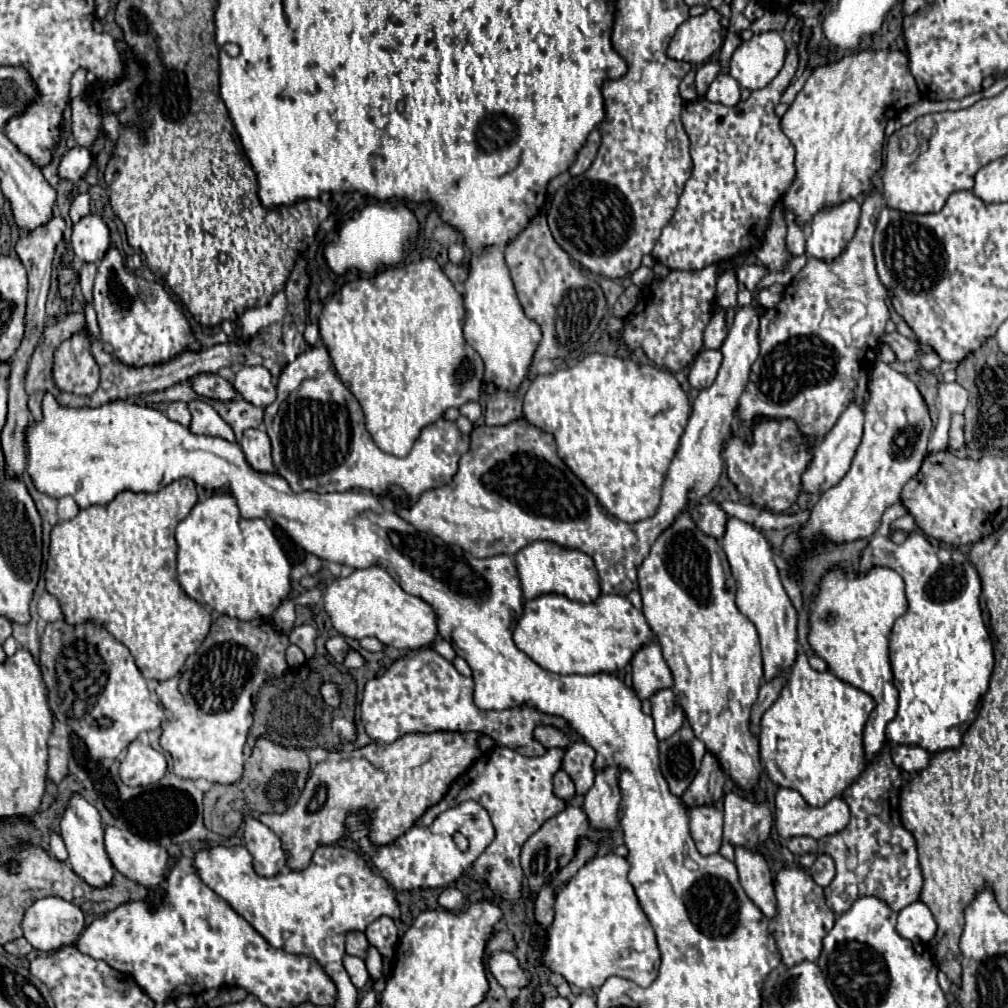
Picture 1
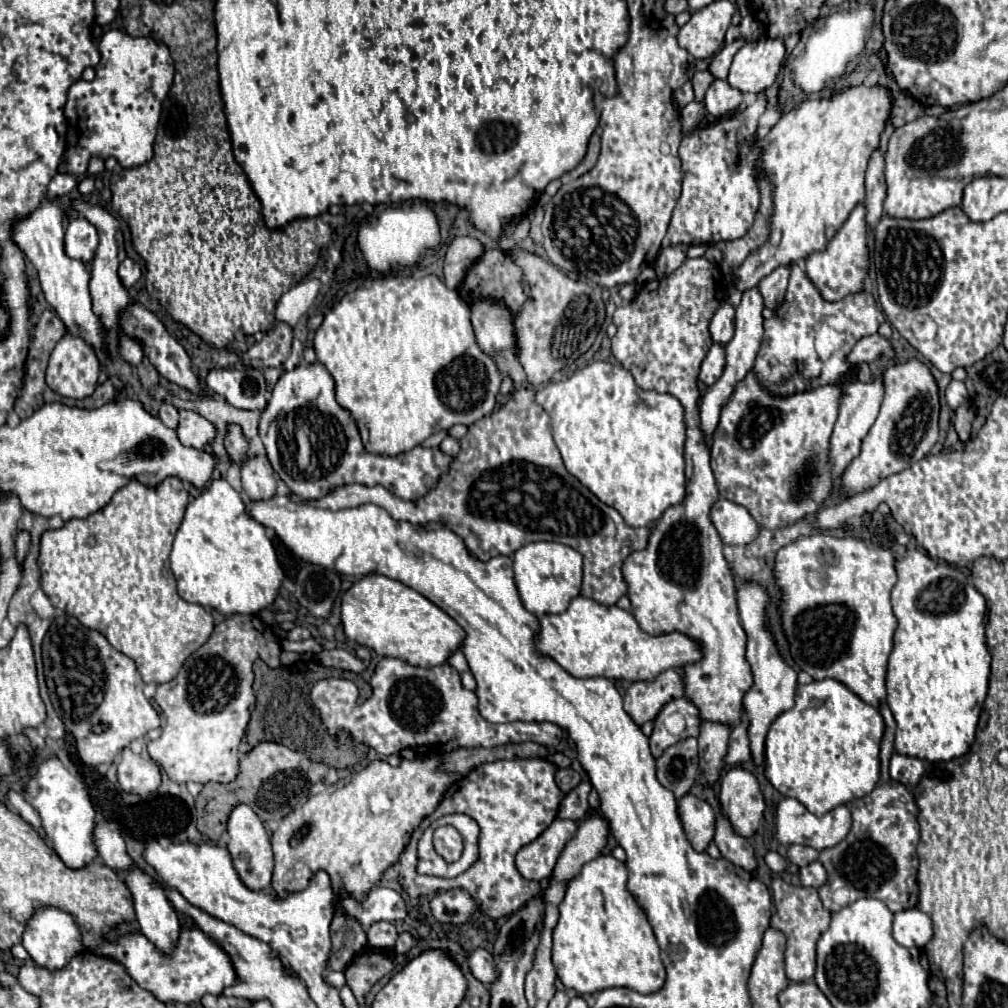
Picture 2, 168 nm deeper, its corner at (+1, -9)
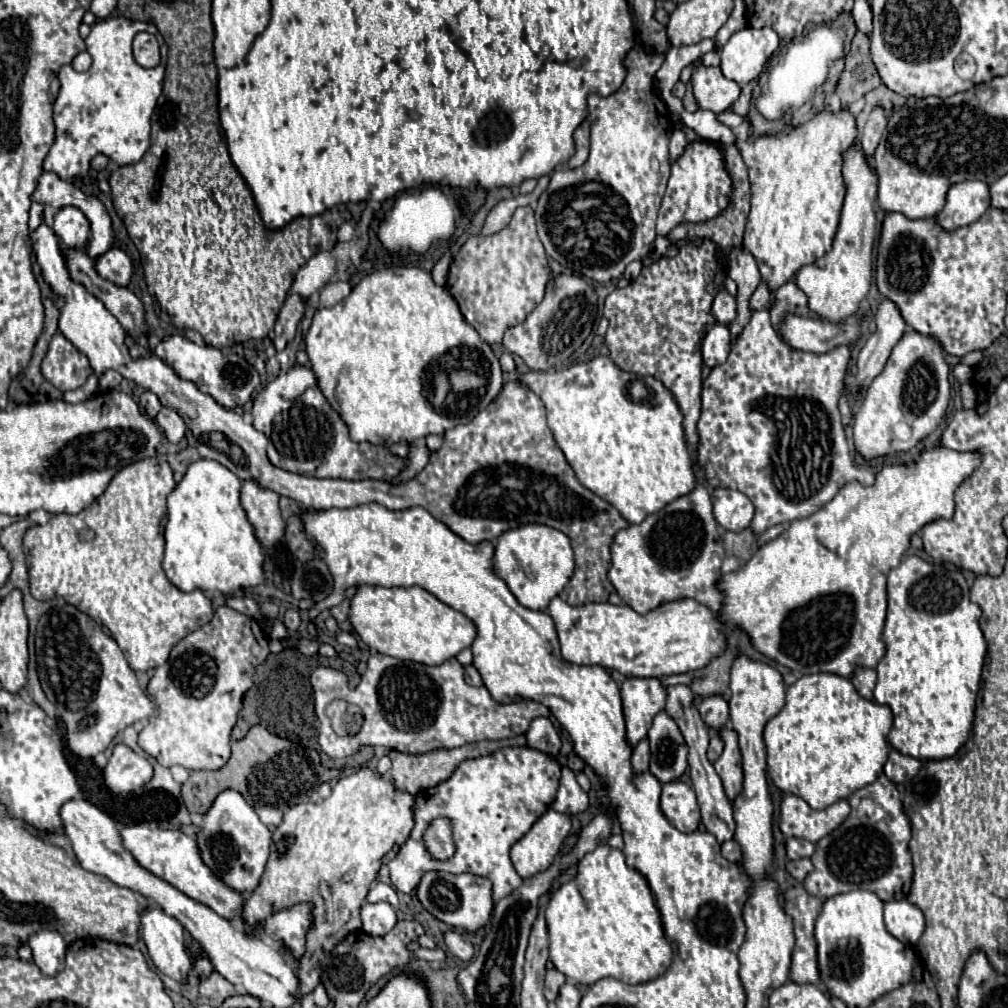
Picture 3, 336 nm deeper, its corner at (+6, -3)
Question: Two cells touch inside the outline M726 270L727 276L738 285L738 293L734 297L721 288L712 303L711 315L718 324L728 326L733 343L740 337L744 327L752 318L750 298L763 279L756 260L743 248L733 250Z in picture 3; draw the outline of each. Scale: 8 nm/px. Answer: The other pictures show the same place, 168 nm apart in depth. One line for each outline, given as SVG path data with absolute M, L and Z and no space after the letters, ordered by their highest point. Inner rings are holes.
M743 248L733 250L730 261L727 263L727 276L735 281L738 293L736 293L737 317L729 323L731 342L733 343L740 337L744 327L752 318L750 308L750 298L758 288L758 284L763 281L762 274L758 270L758 264L751 253Z
M721 288L712 303L711 315L718 324L729 326L729 323L737 317L736 298Z

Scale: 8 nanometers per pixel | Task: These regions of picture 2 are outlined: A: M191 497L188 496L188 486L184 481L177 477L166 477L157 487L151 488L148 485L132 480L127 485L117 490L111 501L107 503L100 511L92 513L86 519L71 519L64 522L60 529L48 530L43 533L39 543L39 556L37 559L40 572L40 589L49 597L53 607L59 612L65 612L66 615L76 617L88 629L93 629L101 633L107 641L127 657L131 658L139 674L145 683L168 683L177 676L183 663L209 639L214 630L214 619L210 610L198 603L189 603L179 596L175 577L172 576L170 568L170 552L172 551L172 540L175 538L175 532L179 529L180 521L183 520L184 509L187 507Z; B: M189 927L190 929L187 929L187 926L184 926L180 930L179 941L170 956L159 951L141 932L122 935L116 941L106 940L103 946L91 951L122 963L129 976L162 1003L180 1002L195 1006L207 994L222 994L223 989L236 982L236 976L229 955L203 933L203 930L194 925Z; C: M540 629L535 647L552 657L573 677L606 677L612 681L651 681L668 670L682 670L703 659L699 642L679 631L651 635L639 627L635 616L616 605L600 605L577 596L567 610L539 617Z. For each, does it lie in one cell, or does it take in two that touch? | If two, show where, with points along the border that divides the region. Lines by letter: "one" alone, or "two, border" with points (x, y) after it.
A: one
B: one
C: one

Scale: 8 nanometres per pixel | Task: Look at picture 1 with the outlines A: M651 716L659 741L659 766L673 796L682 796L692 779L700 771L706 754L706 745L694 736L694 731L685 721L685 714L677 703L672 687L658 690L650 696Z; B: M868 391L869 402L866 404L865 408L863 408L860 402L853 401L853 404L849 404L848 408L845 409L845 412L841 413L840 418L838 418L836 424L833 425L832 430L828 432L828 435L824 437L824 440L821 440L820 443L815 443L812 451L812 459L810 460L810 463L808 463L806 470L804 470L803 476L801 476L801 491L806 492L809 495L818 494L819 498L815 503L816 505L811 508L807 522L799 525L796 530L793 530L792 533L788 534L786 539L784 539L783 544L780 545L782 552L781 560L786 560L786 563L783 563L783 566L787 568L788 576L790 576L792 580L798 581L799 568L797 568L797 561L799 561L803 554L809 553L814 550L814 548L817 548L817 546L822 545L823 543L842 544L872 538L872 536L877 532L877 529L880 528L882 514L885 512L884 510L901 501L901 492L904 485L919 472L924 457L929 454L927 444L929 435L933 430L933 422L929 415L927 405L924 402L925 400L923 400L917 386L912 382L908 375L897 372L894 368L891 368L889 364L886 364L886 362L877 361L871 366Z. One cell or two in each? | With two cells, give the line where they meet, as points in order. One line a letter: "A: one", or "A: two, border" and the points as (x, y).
A: two, border (685, 721), (667, 738), (659, 741)
B: two, border (864, 408), (862, 435), (847, 471), (831, 487), (819, 495)

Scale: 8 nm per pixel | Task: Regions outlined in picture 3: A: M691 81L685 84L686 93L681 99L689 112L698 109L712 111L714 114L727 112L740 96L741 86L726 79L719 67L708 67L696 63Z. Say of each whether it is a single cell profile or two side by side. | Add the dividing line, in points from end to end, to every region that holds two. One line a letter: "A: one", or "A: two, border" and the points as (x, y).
A: two, border (691, 81), (693, 97), (698, 108)

